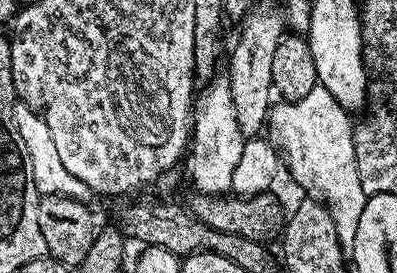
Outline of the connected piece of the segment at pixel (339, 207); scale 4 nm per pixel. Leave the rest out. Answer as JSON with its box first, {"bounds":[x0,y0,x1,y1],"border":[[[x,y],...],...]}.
{"bounds":[267,84,368,254],"border":[[[317,84],[307,97],[296,101],[278,101],[270,107],[267,124],[278,138],[282,155],[287,156],[287,166],[292,178],[305,190],[311,190],[329,205],[335,222],[336,237],[341,249],[351,254],[359,217],[366,208],[368,196],[360,185],[356,169],[354,125],[349,120],[348,109],[339,106],[329,90]]]}

